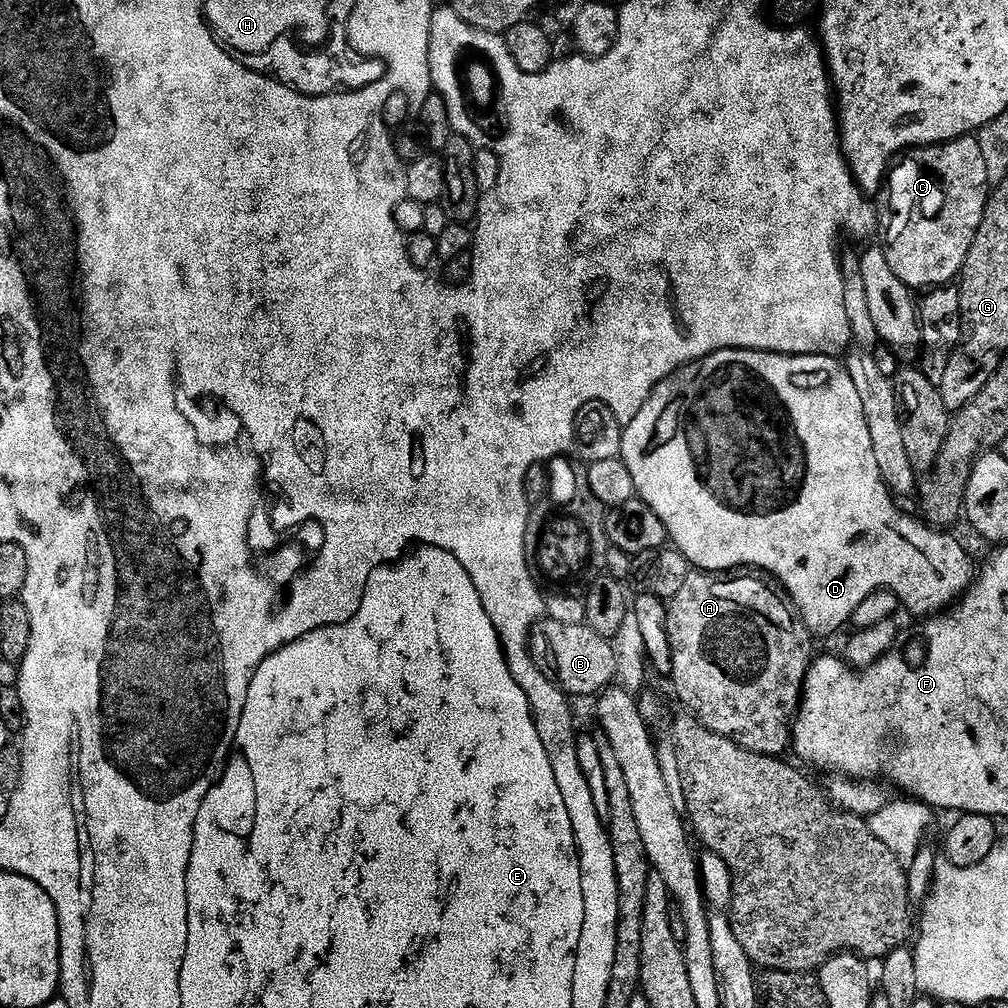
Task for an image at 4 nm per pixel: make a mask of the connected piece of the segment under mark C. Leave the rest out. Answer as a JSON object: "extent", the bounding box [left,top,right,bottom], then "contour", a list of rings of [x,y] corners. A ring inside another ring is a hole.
{"extent":[882,135,990,290],"contour":[[[975,135],[959,136],[956,140],[947,140],[945,144],[909,151],[899,163],[886,177],[888,208],[892,211],[882,241],[886,262],[890,262],[890,270],[898,274],[909,290],[931,290],[951,285],[960,275],[966,254],[970,254],[970,246],[974,246],[974,234],[978,234],[978,226],[982,226],[988,205],[990,185],[986,158],[982,158],[982,146]]]}

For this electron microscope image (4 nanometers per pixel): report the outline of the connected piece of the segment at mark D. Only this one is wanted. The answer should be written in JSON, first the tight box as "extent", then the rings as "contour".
{"extent":[620,348,974,637],"contour":[[[727,348],[721,352],[712,352],[701,360],[695,360],[692,364],[685,364],[674,374],[667,376],[652,391],[650,398],[646,398],[642,410],[638,410],[635,418],[624,428],[624,441],[620,447],[620,456],[624,461],[626,470],[630,470],[630,478],[634,478],[636,496],[643,500],[646,506],[650,506],[650,510],[654,510],[654,514],[658,514],[658,518],[662,518],[662,526],[666,526],[669,541],[677,551],[685,556],[693,569],[713,574],[728,574],[733,570],[760,570],[756,568],[765,568],[769,572],[769,574],[767,573],[769,577],[777,576],[780,579],[781,585],[779,584],[779,587],[786,593],[787,599],[794,605],[795,611],[804,621],[804,625],[813,637],[828,636],[831,632],[838,631],[844,623],[847,625],[852,619],[854,610],[858,610],[858,606],[862,606],[862,598],[874,594],[879,588],[889,588],[900,599],[903,611],[908,611],[912,616],[920,616],[919,618],[931,618],[945,611],[953,602],[959,601],[973,582],[974,564],[972,568],[972,556],[954,537],[948,536],[952,534],[932,527],[931,524],[915,515],[913,515],[914,517],[907,516],[906,513],[900,512],[899,506],[895,504],[897,501],[894,499],[893,493],[889,492],[888,483],[882,478],[882,474],[878,470],[878,458],[874,458],[874,442],[870,442],[870,426],[866,426],[866,414],[862,410],[862,398],[858,398],[858,390],[854,387],[854,378],[850,378],[847,367],[839,359],[830,356],[785,356],[778,352],[747,352],[744,348]]]}

